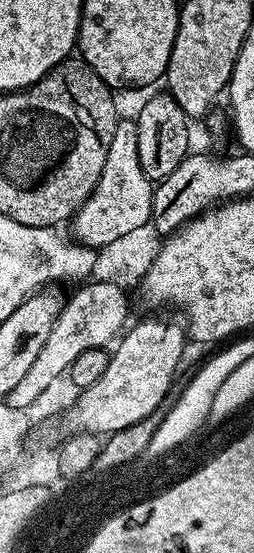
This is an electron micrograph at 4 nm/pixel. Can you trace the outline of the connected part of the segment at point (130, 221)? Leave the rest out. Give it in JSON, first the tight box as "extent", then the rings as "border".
{"extent":[70,120,154,250],"border":[[[117,120],[114,139],[110,139],[110,151],[106,151],[106,167],[94,187],[94,191],[82,203],[70,222],[71,236],[81,245],[100,250],[106,243],[114,243],[118,235],[149,224],[152,219],[152,195],[154,183],[142,171],[138,157],[138,127],[135,120]]]}

